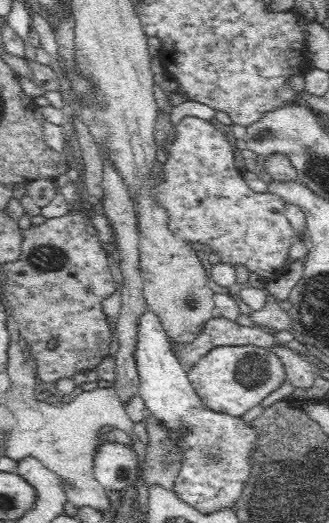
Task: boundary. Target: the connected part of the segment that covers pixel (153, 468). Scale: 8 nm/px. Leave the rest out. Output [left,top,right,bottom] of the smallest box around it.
[140,419,179,490]

